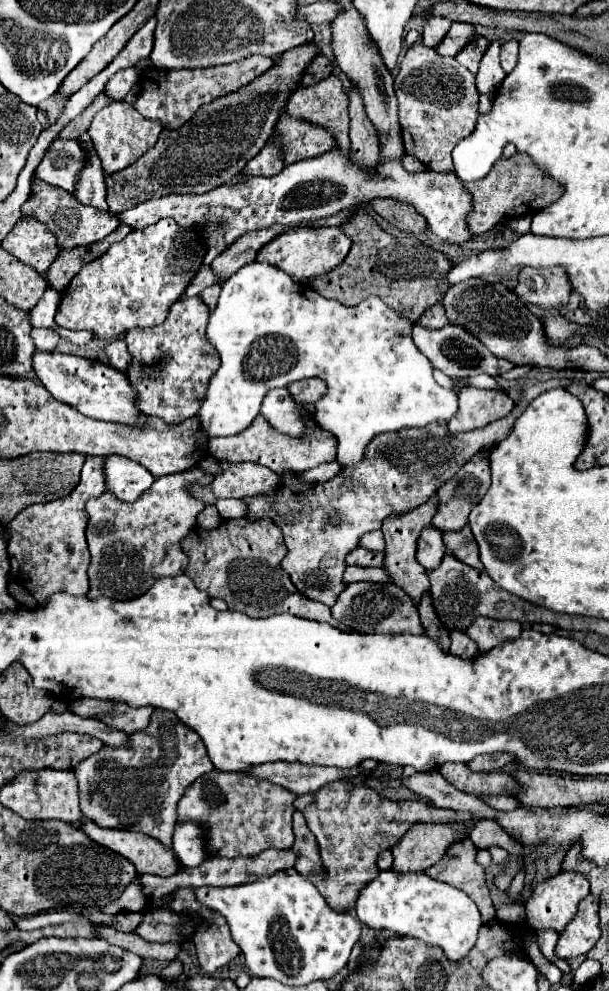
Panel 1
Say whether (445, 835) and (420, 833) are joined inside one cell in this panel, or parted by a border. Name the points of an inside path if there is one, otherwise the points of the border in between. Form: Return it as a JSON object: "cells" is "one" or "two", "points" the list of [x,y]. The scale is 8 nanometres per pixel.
{"cells":"one","points":[[431,835]]}

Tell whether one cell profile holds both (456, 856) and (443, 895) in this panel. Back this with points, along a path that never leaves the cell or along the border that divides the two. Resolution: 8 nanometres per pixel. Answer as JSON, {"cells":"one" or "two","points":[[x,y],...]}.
{"cells":"two","points":[[425,871],[425,874],[428,874],[431,878],[446,882],[448,885],[462,890],[467,896],[472,898],[480,911],[482,923]]}

